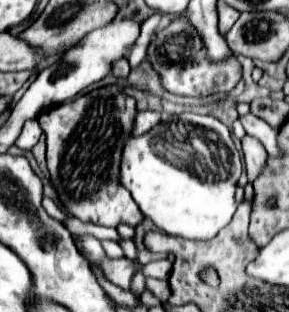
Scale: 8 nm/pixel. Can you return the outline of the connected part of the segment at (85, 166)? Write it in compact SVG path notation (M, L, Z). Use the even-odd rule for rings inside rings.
M119 85L97 87L39 115L41 129L47 135L51 183L69 215L103 227L117 227L121 223L137 227L143 223L143 213L119 181L121 147L133 133L135 115L135 99L125 95Z

